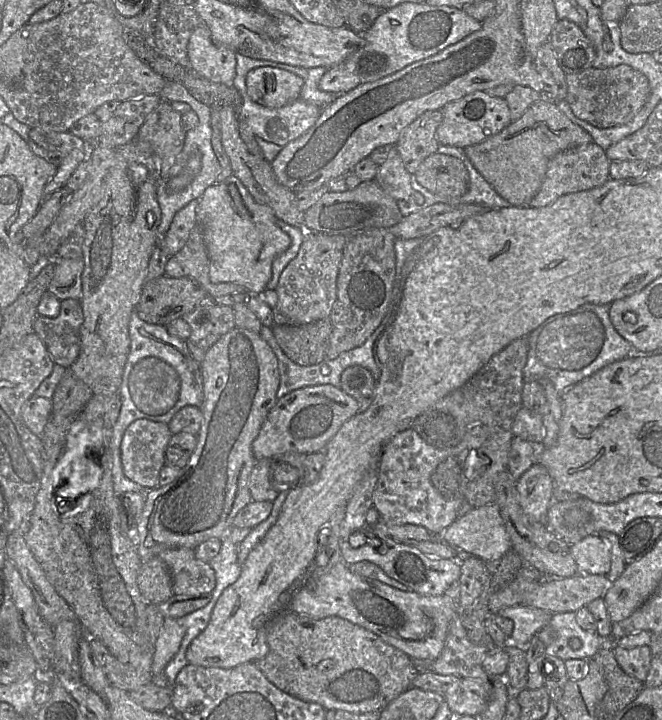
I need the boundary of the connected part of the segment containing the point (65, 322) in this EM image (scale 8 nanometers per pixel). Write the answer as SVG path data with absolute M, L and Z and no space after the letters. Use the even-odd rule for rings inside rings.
M79 300L61 301L60 313L55 318L37 316L34 332L45 344L53 362L67 369L76 361L80 351L80 328L83 313Z

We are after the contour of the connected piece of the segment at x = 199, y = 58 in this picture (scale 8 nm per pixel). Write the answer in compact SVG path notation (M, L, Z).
M199 25L192 32L187 55L194 73L213 82L232 85L236 75L236 52L215 45L205 25Z

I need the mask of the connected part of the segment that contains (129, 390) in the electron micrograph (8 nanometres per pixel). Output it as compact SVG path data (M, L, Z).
M136 310L130 315L128 333L130 349L119 390L121 407L111 436L106 438L106 448L111 450L113 490L118 496L143 492L142 487L127 479L122 470L120 444L126 428L141 419L168 424L183 407L199 407L204 397L201 363L192 357L186 340L170 335L164 325L142 321Z

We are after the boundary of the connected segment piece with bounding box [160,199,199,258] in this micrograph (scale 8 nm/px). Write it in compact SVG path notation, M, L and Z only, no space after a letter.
M195 199L179 210L174 216L169 230L160 240L162 251L168 258L184 247L191 231L197 225L198 205L199 199Z

